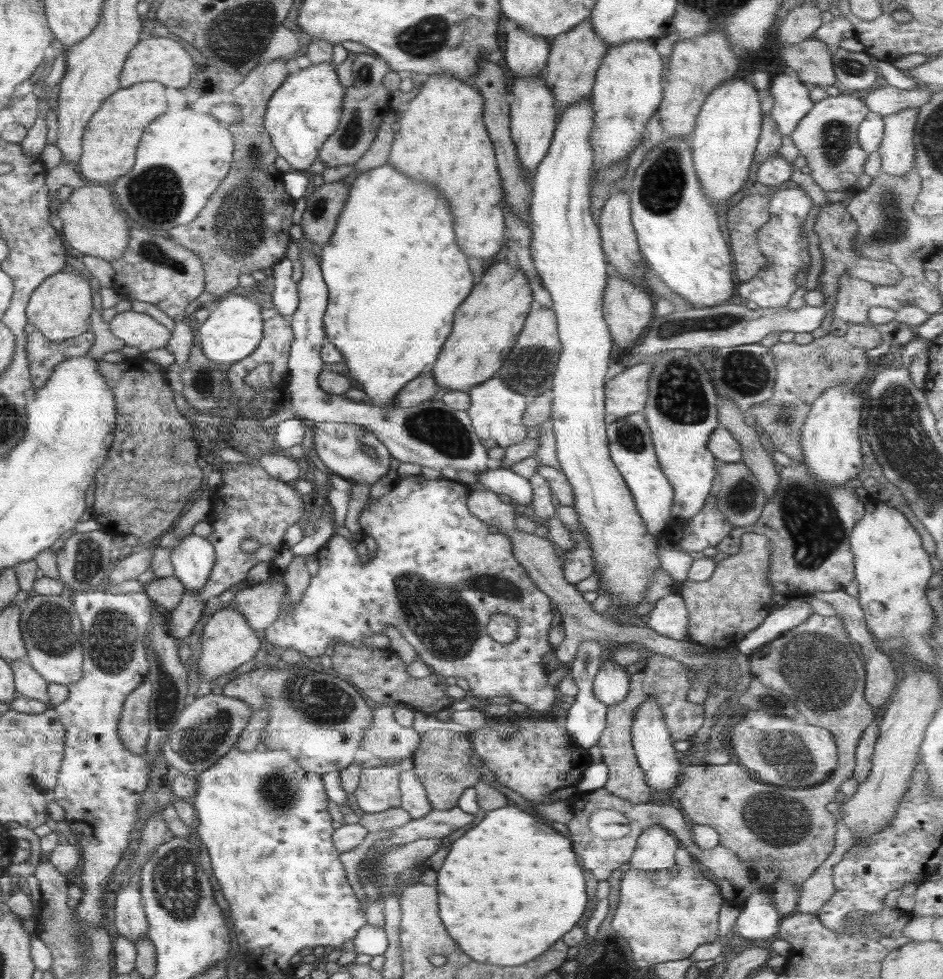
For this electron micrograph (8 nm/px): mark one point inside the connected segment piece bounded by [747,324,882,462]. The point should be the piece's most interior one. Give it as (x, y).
(803, 372)

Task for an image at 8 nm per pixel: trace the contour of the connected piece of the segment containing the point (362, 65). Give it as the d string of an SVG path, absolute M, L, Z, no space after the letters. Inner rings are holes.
M368 53L356 54L355 60L352 62L354 84L352 87L346 87L340 123L338 123L334 133L322 144L318 153L326 167L354 165L370 148L374 138L376 138L383 116L381 111L385 106L388 106L389 100L391 100L390 92L383 85L384 77L389 71L382 58Z

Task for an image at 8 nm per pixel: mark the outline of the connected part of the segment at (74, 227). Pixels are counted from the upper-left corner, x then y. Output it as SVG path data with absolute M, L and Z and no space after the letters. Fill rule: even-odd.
M88 182L87 186L75 188L72 194L61 202L57 214L64 223L62 234L75 250L108 262L121 258L129 240L128 224L126 224L128 220L124 214L116 210L110 192L104 186Z

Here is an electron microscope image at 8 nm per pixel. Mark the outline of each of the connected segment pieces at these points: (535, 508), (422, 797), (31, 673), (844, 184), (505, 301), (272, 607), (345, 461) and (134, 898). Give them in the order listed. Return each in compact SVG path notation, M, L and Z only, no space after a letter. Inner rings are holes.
M534 474L529 482L533 488L532 502L526 506L514 506L515 513L526 515L541 526L546 519L556 515L556 509L552 504L552 491L548 481L540 474Z
M412 770L400 772L399 789L402 798L401 807L407 810L412 820L427 816L433 809L424 785Z
M27 660L12 661L9 665L13 668L16 690L24 697L30 697L52 708L49 702L49 682L44 679Z
M848 93L828 96L818 102L794 128L792 140L811 168L814 182L824 191L852 190L862 172L868 153L858 144L858 126L869 113L869 108L860 98Z
M507 260L486 270L481 282L473 286L472 292L456 309L451 334L431 370L436 384L452 391L466 392L494 377L523 330L532 301L528 280Z
M278 571L278 578L269 578L263 583L251 585L240 590L234 596L234 608L242 612L248 626L258 633L270 627L282 609L285 596L285 584L282 584L284 572Z
M336 421L315 422L313 441L320 460L329 470L348 480L348 482L364 482L372 486L382 476L385 476L390 466L394 464L386 445L364 426ZM364 448L374 448L376 458L364 453Z
M129 884L116 892L114 923L118 934L130 939L134 946L140 939L148 937L150 924L146 918L141 891L137 886Z

